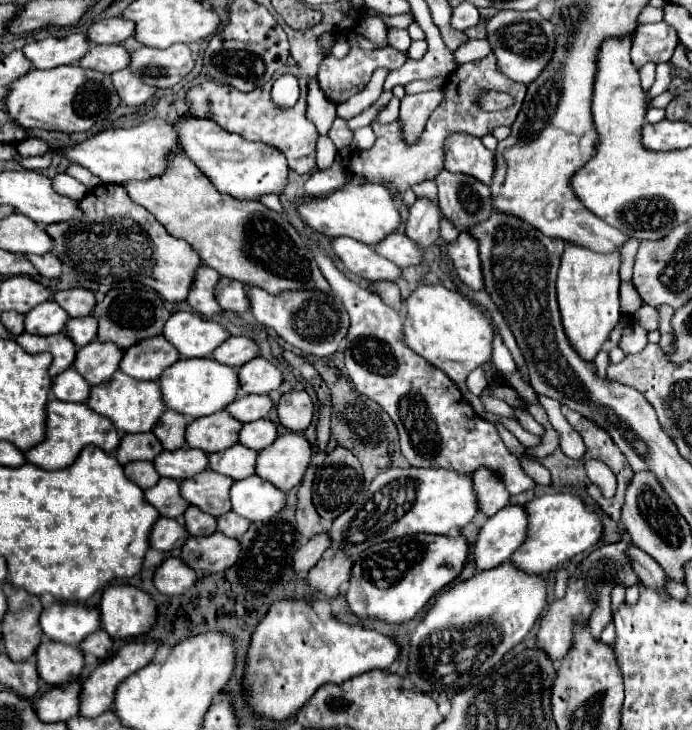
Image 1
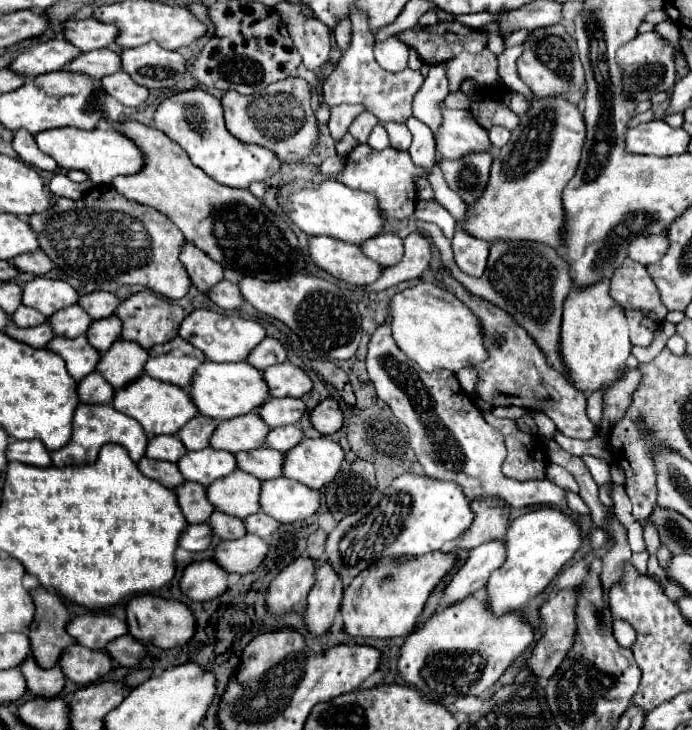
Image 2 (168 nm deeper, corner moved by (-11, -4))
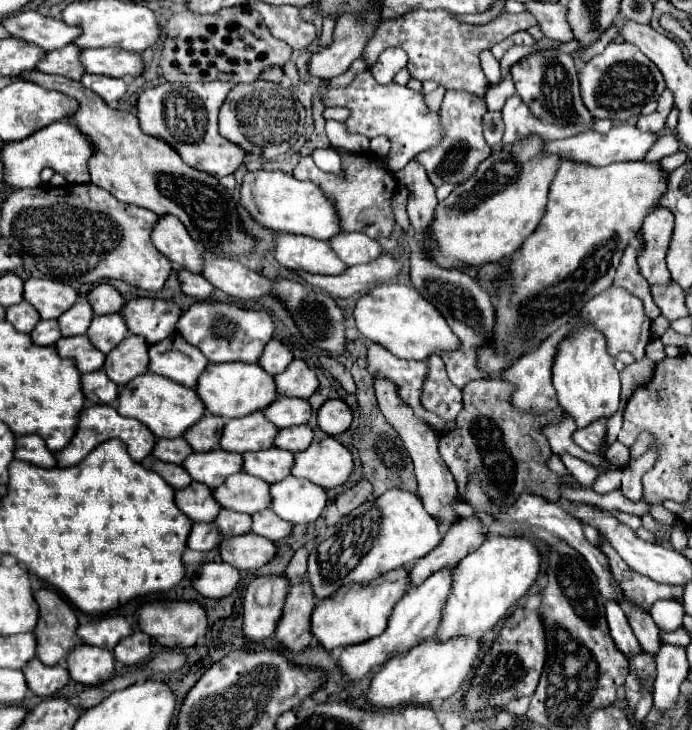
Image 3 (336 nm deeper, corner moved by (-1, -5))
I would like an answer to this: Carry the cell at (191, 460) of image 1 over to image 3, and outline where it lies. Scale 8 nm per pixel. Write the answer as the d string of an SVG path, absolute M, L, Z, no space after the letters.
M209 451L209 453L191 453L183 467L191 475L193 481L205 483L211 489L221 485L229 475L239 473L243 467L243 459L239 453L229 451Z

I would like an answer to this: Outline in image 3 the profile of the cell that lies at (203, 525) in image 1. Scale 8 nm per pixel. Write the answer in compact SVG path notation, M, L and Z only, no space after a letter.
M221 509L219 515L213 521L217 525L217 529L221 529L221 535L243 535L251 531L251 517L245 513L237 513L237 511L229 511L229 509Z

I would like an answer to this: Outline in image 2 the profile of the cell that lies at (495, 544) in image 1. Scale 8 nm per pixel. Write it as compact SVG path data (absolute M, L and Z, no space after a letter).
M495 540L491 544L481 544L479 548L473 548L465 564L451 576L451 582L445 586L441 604L449 606L481 592L483 584L487 584L487 576L493 572L493 568L499 568L503 556L503 540Z

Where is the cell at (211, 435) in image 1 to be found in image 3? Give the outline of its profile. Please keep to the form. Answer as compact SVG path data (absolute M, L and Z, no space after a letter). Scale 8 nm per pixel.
M253 413L249 417L231 419L225 423L221 433L219 449L245 453L269 449L277 435L277 427L265 419L263 413Z

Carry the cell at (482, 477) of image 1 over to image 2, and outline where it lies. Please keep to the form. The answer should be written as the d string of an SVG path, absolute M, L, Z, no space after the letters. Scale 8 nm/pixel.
M473 500L471 512L475 512L475 518L471 522L471 528L465 530L459 548L471 550L479 544L493 542L505 536L509 508L503 506L501 500Z

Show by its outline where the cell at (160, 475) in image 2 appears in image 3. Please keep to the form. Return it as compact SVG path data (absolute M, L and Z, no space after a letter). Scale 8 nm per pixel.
M153 455L145 457L141 461L141 465L149 471L155 471L157 475L161 475L165 479L167 485L171 485L173 489L183 489L191 483L191 477L187 475L187 471L181 465L173 465L173 463L163 463L159 459L155 459Z

